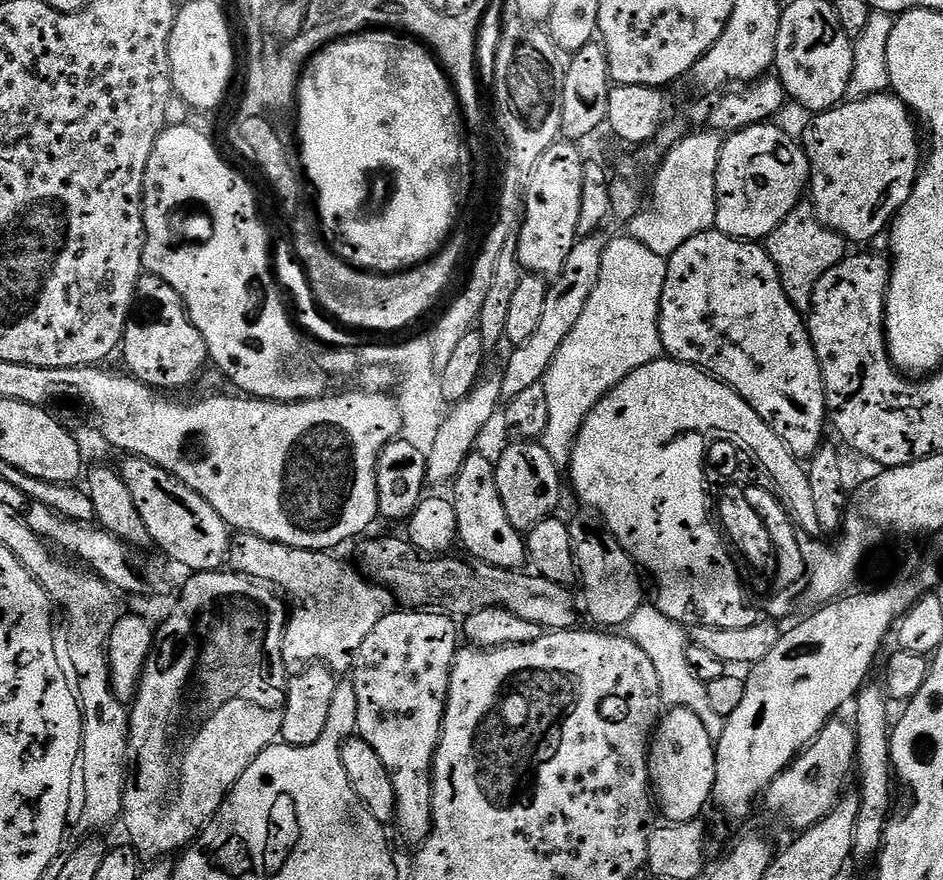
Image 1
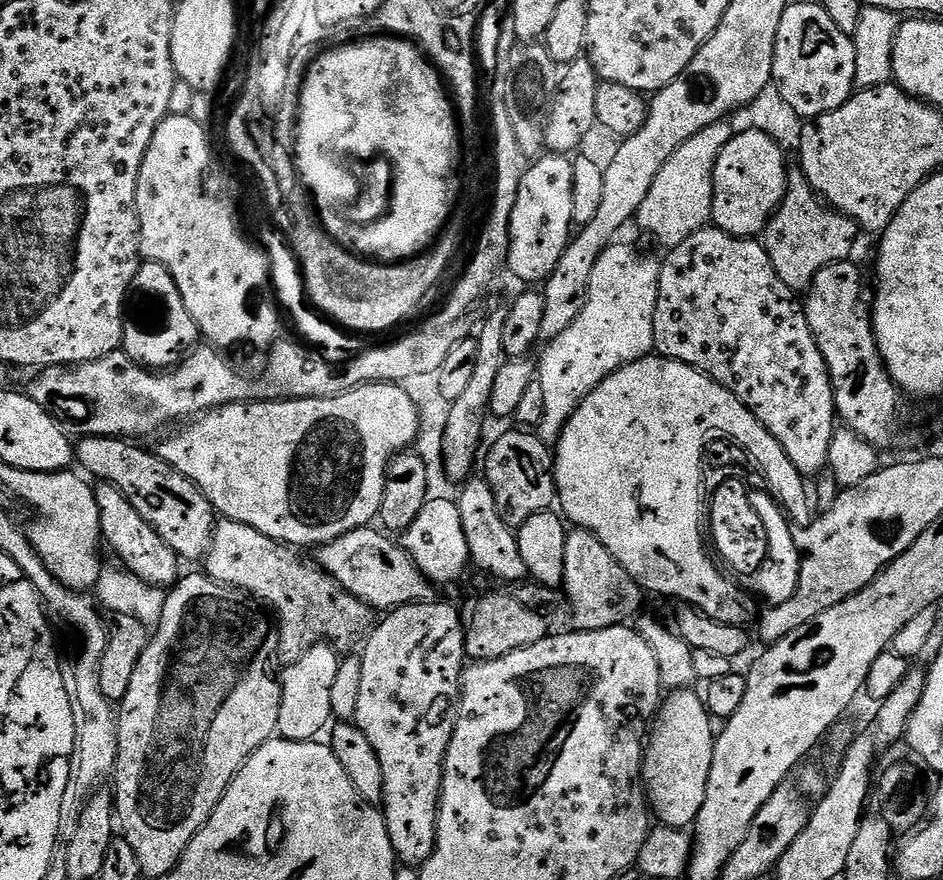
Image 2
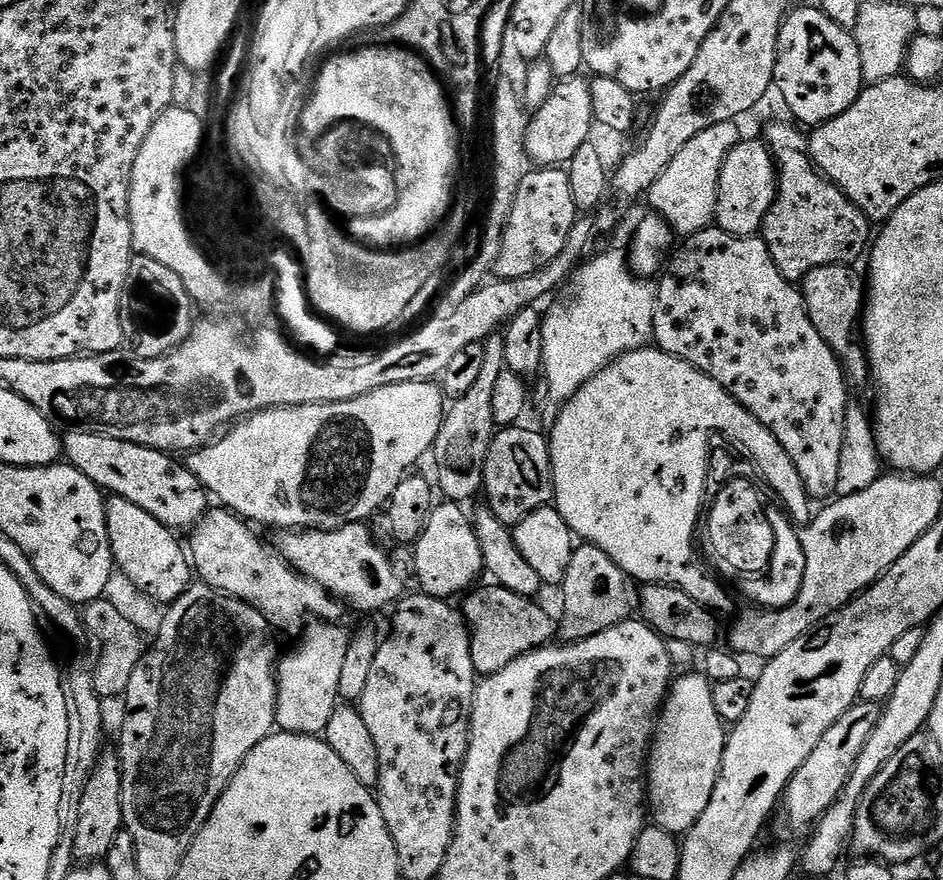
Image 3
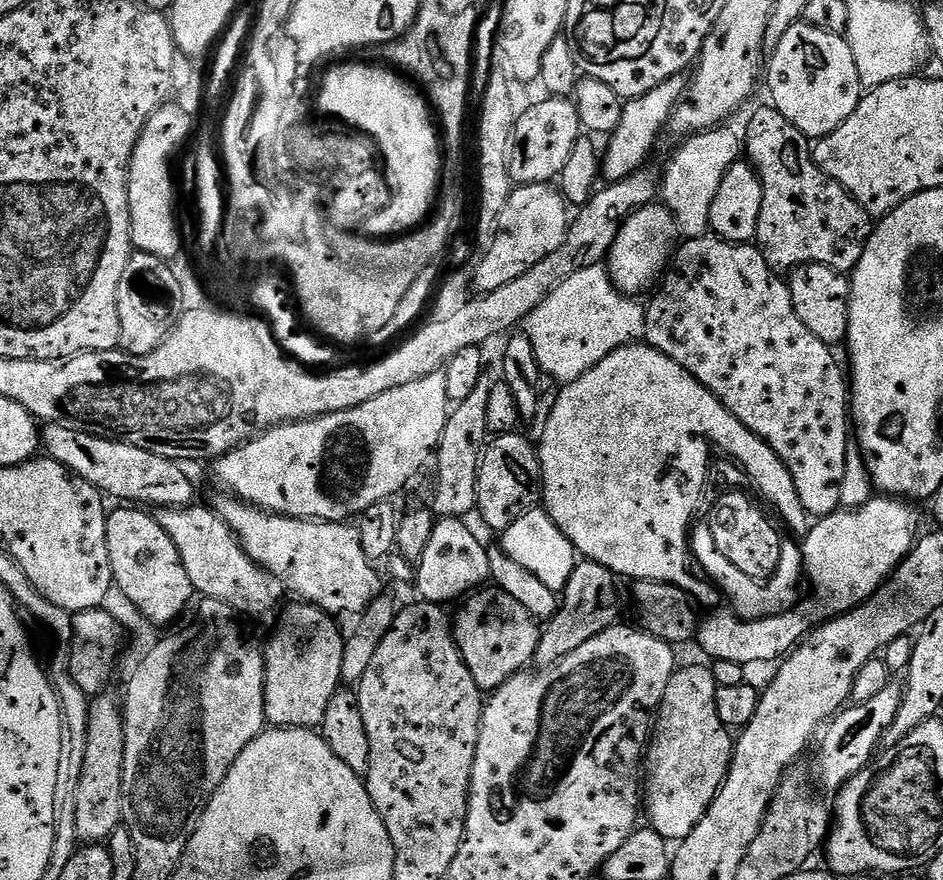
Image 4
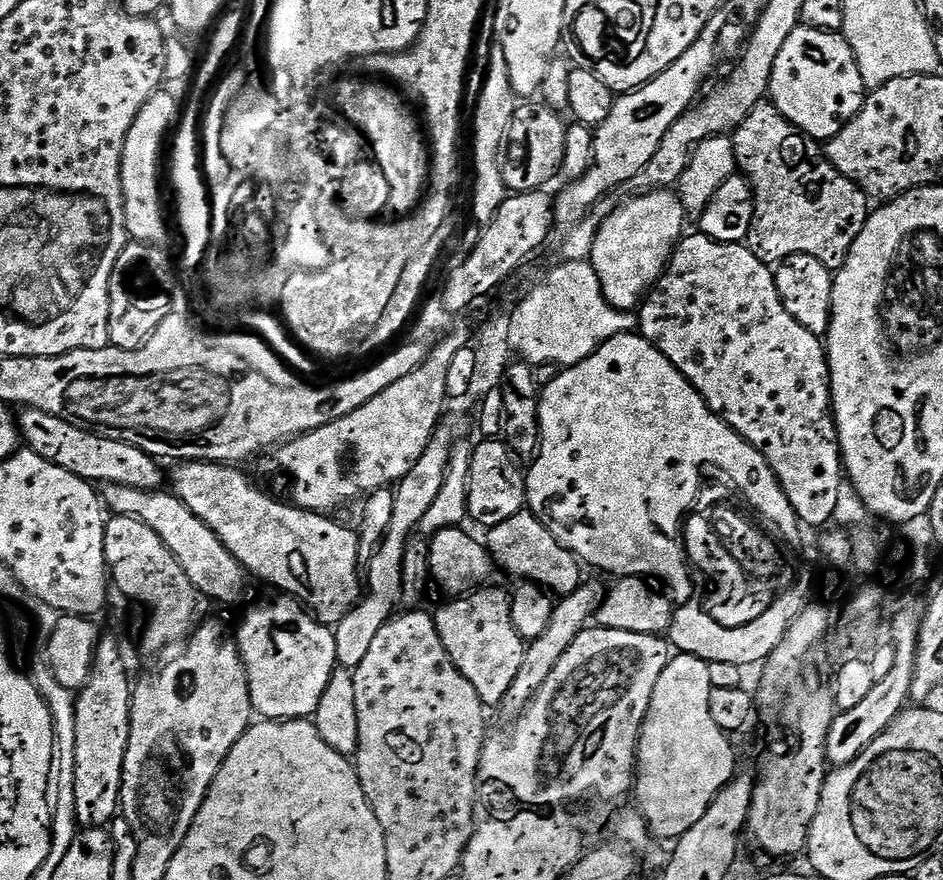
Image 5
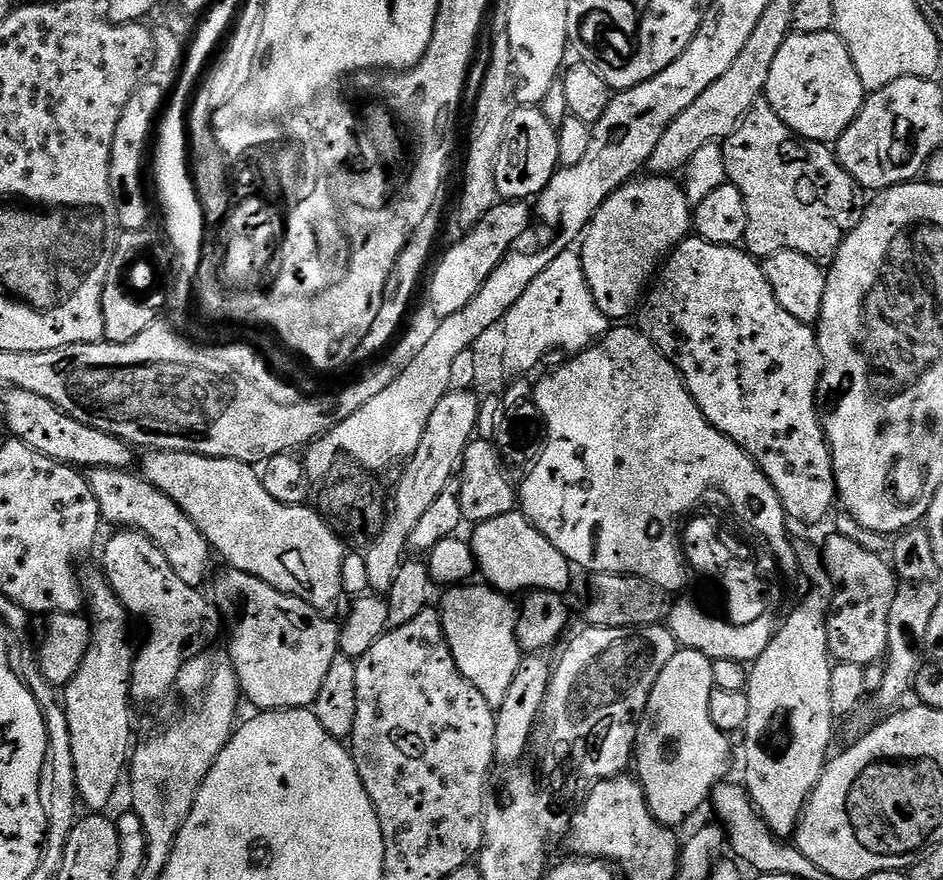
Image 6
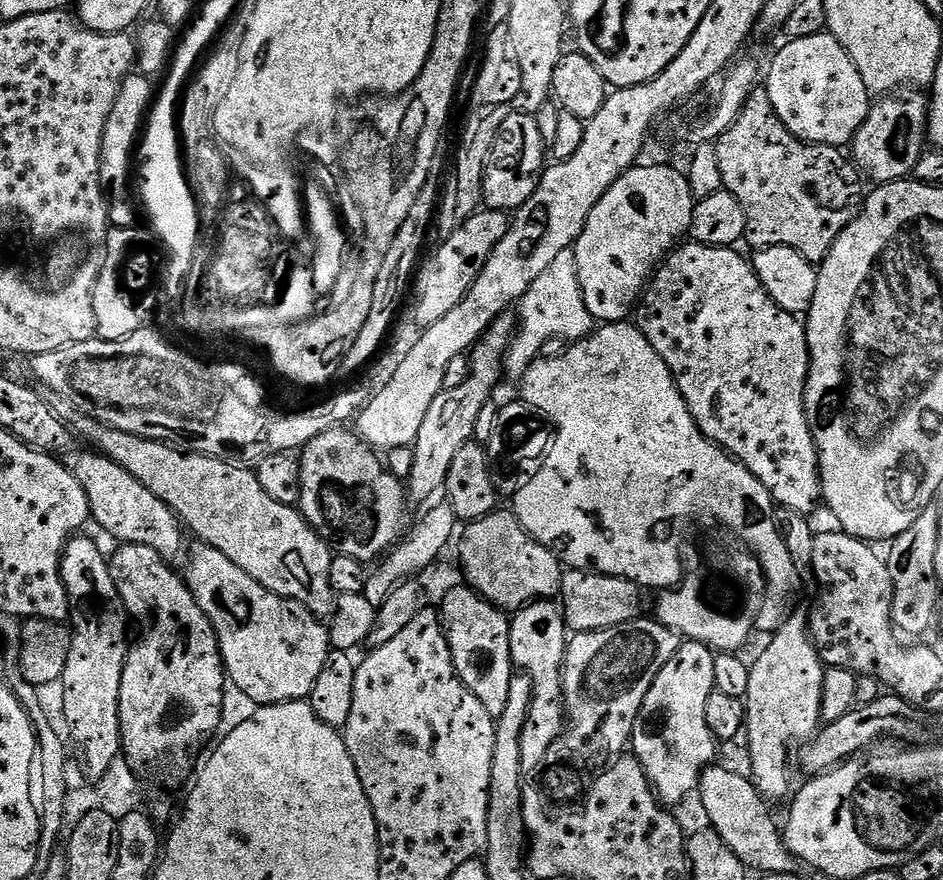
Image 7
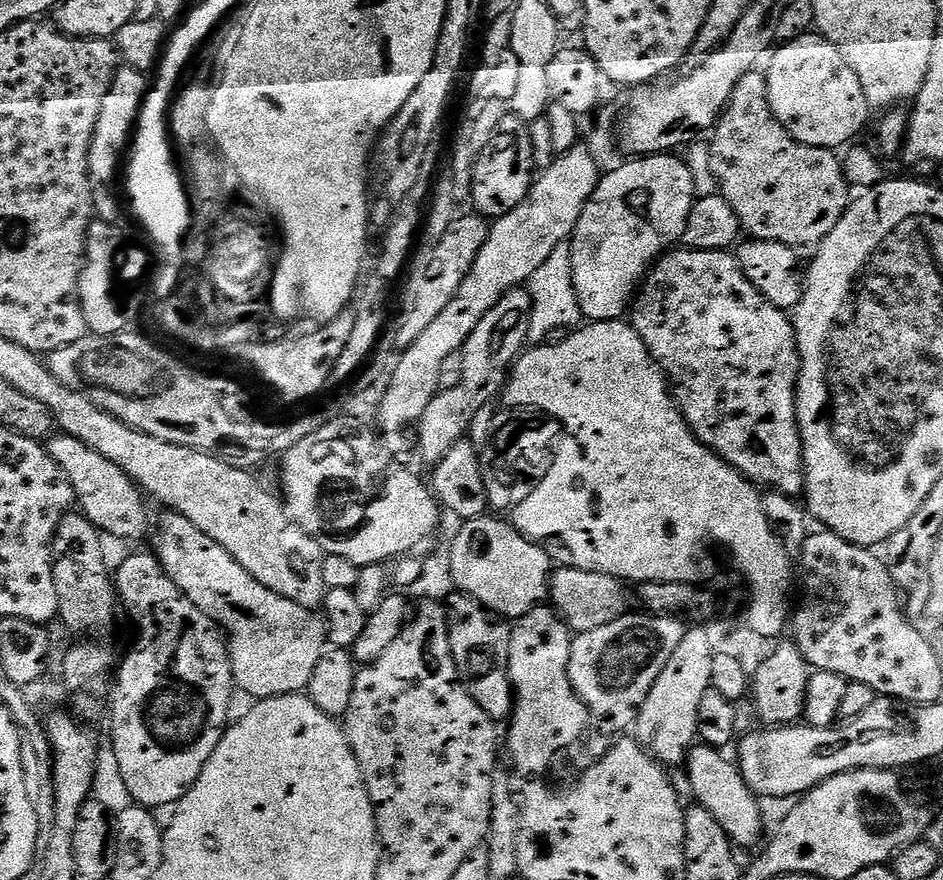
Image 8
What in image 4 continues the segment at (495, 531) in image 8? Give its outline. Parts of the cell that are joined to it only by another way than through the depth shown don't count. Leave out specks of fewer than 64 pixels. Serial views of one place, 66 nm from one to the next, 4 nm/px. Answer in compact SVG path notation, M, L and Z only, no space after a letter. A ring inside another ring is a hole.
M532 506L525 510L502 533L498 544L507 556L518 562L518 566L530 570L534 578L546 582L546 586L550 586L550 590L554 590L557 594L563 593L565 586L570 582L570 574L574 574L578 563L576 547L572 545L570 538L566 538L566 534L562 534L562 530L558 530L556 523L540 506Z

